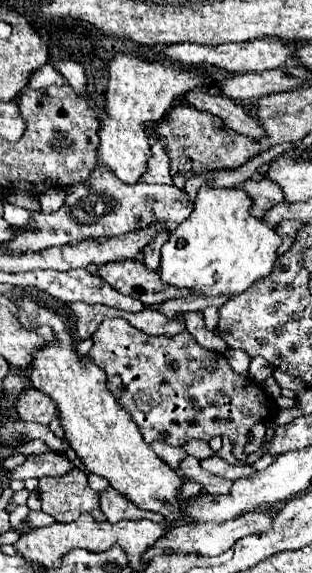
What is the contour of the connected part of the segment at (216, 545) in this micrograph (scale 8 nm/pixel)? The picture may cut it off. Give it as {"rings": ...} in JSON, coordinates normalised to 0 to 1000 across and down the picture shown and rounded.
{"rings":[[[798,892],[785,899],[772,899],[766,906],[740,906],[728,913],[587,913],[567,920],[548,920],[535,927],[535,934],[522,934],[522,941],[497,944],[497,965],[561,965],[561,969],[663,969],[663,972],[689,972],[708,969],[715,962],[740,958],[747,948],[772,937],[792,937],[804,930],[849,930],[869,923],[869,906],[849,895],[830,892]]]}

